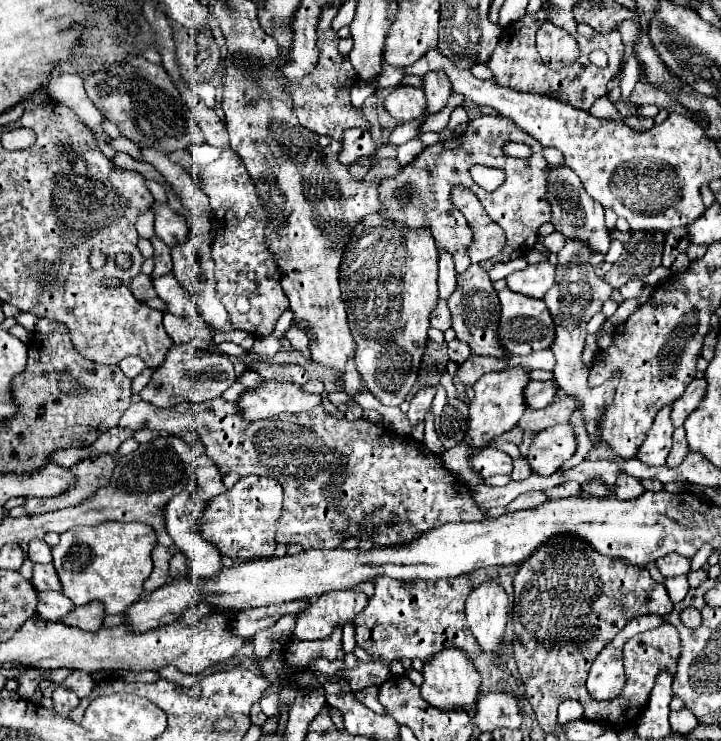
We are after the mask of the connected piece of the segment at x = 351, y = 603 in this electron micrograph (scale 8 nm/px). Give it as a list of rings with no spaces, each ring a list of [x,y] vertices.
[[[330,591],[320,595],[296,617],[294,637],[298,639],[326,639],[338,623],[354,619],[368,603],[364,593],[356,591]]]

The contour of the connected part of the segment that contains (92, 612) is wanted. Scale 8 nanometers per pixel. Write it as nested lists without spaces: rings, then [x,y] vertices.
[[[88,603],[84,607],[74,607],[66,617],[62,617],[60,621],[68,627],[78,627],[84,631],[98,631],[102,627],[102,619],[104,619],[104,607],[102,603]]]

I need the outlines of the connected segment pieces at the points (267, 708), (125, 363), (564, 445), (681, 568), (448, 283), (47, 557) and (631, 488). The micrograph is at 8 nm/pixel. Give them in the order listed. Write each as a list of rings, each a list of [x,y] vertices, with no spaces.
[[[276,689],[260,701],[260,707],[262,707],[262,711],[264,711],[264,715],[266,715],[268,719],[272,719],[272,717],[278,713],[276,703],[278,703],[278,691],[276,691]]]
[[[138,356],[125,357],[118,365],[125,375],[131,379],[134,379],[134,377],[138,376],[146,368],[146,364]]]
[[[564,423],[536,433],[532,437],[526,459],[532,473],[540,477],[550,477],[562,467],[566,459],[574,455],[574,451],[576,451],[574,431],[568,423]]]
[[[666,555],[656,561],[656,567],[664,577],[676,577],[676,575],[686,575],[690,571],[690,559],[680,557],[680,555]]]
[[[442,253],[438,257],[438,267],[440,267],[440,275],[438,275],[438,291],[440,291],[440,299],[448,299],[454,293],[454,279],[456,279],[456,271],[454,271],[454,263],[452,257],[448,253]]]
[[[32,539],[28,555],[34,563],[52,563],[52,549],[46,545],[44,539]]]
[[[620,475],[616,479],[616,497],[622,499],[622,501],[628,501],[628,499],[636,499],[638,495],[642,495],[646,489],[644,485],[634,479],[634,477],[628,477],[628,475]]]

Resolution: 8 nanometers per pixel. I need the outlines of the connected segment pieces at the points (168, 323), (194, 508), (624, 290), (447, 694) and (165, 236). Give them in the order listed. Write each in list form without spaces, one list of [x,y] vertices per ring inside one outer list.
[[[170,313],[164,315],[164,329],[168,331],[174,343],[188,343],[191,340],[191,333],[188,333],[189,326],[186,325],[184,317],[174,317]]]
[[[198,457],[194,461],[194,471],[190,478],[190,483],[182,489],[182,493],[178,493],[174,499],[170,499],[170,503],[166,505],[166,529],[168,535],[172,537],[172,541],[186,553],[188,557],[188,565],[190,565],[190,579],[202,581],[202,579],[210,579],[214,577],[214,573],[222,571],[222,553],[218,551],[218,547],[214,547],[214,543],[202,539],[202,533],[194,529],[194,525],[198,523],[198,519],[202,519],[202,511],[206,511],[206,503],[210,503],[210,499],[214,499],[216,495],[224,493],[228,487],[222,483],[222,475],[218,471],[218,467],[206,457]]]
[[[634,279],[634,281],[628,281],[624,287],[620,287],[620,293],[626,299],[630,299],[630,297],[640,297],[644,289],[646,289],[646,283],[640,281],[640,279]]]
[[[446,647],[446,649],[438,651],[436,655],[432,655],[424,663],[422,675],[424,675],[424,683],[420,687],[422,697],[430,705],[444,709],[444,711],[448,711],[448,709],[466,709],[468,711],[480,693],[480,675],[474,669],[468,655],[458,647]]]
[[[154,203],[150,207],[156,215],[154,219],[154,227],[156,227],[156,237],[160,237],[164,243],[168,243],[168,247],[172,247],[174,243],[186,239],[188,227],[182,215],[174,213],[168,203]]]

